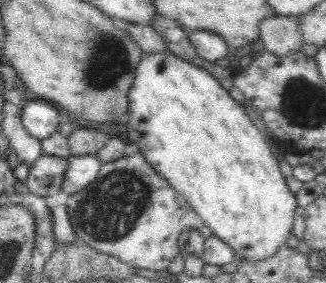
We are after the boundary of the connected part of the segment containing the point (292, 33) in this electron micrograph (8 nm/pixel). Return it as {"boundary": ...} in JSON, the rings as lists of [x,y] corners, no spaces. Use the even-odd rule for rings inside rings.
{"boundary":[[[271,16],[261,22],[259,46],[275,56],[287,56],[300,50],[304,43],[294,18]]]}

